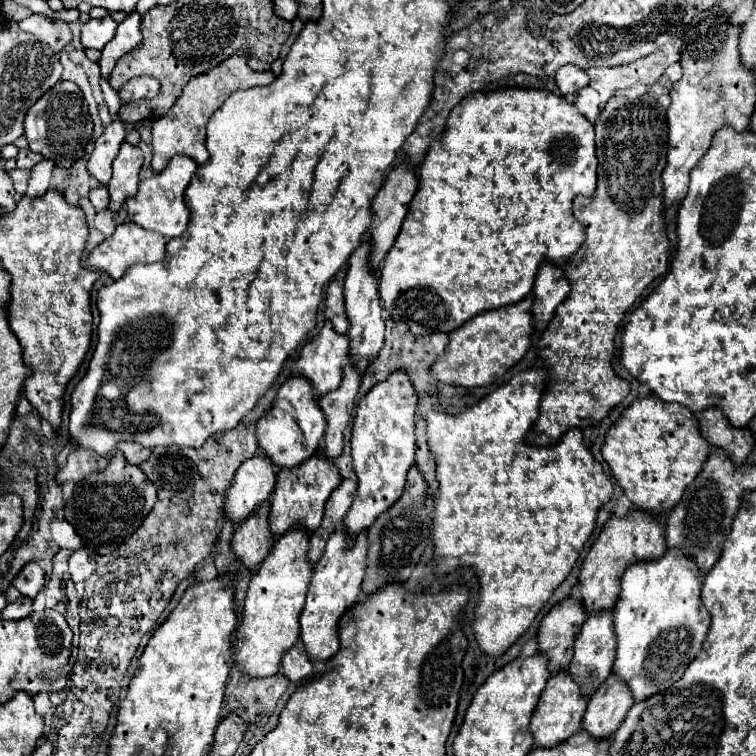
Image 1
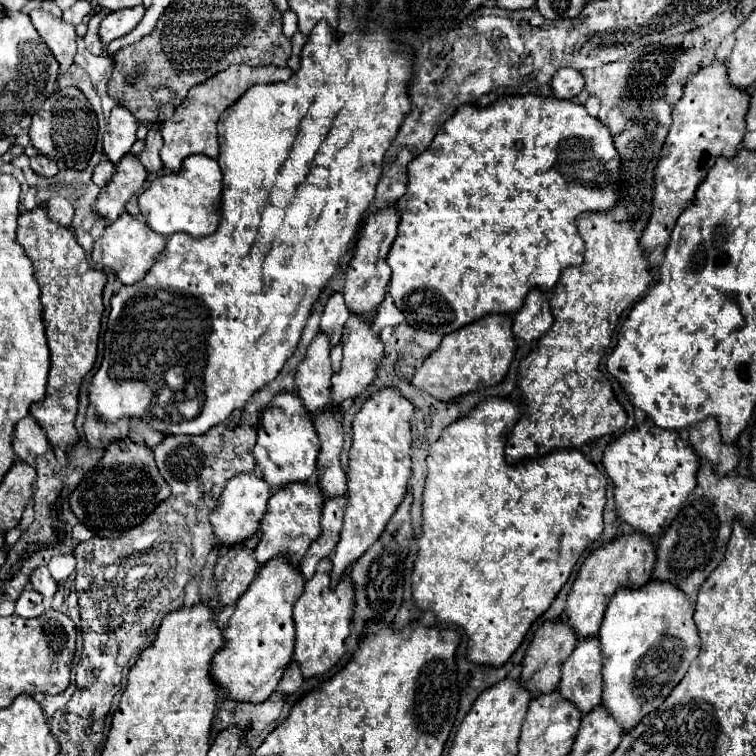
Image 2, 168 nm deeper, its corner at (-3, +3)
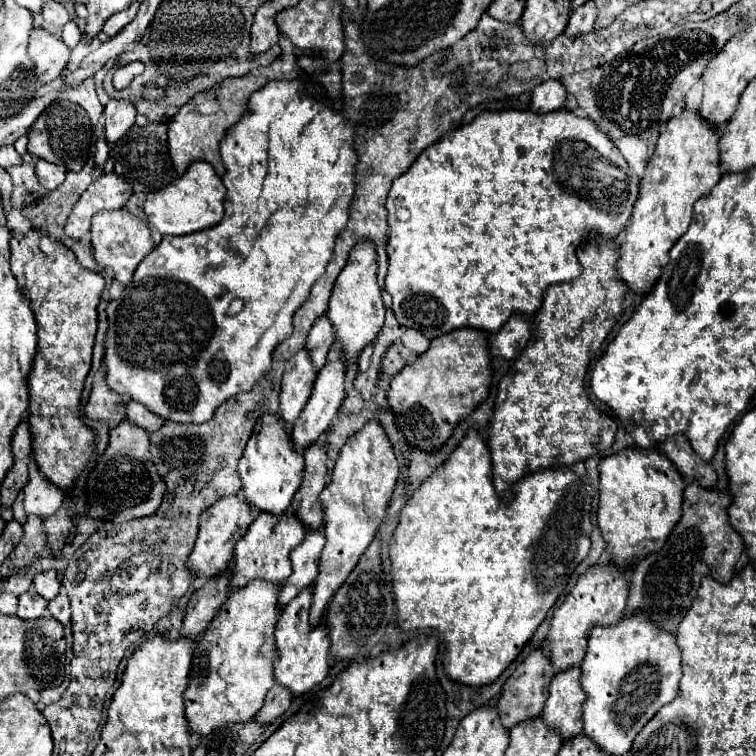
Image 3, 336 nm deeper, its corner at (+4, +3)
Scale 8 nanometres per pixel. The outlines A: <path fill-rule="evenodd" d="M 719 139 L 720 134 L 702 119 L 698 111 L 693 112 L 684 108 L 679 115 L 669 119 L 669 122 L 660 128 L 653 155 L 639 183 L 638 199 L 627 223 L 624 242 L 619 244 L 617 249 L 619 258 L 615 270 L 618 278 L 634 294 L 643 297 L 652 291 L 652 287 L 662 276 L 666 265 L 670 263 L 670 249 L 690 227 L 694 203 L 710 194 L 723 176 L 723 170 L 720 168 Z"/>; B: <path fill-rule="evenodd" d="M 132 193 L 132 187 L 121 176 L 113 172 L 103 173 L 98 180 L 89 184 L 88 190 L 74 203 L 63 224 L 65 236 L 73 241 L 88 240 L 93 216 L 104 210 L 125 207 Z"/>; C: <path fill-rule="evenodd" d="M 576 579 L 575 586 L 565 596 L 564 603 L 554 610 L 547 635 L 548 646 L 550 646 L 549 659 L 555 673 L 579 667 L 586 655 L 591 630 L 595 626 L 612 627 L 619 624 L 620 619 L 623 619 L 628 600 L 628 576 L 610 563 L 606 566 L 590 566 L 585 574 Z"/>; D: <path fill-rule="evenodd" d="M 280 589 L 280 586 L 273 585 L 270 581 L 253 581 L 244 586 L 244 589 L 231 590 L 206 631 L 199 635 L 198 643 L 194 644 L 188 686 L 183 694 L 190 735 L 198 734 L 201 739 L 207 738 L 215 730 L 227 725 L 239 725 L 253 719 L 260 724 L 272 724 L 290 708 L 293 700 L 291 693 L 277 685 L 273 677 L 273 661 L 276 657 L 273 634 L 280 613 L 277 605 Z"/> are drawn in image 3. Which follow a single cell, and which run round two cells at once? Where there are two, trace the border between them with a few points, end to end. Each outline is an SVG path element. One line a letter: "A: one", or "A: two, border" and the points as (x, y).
A: one
B: one
C: one
D: two, border (275, 683), (265, 693), (264, 701), (255, 713), (255, 718)

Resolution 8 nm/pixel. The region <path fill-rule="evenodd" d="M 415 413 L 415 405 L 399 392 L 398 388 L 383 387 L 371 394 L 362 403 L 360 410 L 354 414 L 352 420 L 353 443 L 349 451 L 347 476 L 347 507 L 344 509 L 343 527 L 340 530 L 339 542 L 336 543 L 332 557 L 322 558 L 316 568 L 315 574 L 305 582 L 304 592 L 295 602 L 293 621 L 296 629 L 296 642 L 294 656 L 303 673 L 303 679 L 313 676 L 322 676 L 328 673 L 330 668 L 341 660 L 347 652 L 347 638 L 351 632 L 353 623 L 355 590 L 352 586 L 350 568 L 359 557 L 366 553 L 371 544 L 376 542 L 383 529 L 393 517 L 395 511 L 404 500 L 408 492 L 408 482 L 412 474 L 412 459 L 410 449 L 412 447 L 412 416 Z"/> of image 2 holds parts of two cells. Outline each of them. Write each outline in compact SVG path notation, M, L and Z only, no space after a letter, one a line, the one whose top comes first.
M383 387L362 403L352 420L353 443L349 451L347 476L347 507L339 542L332 554L331 587L339 583L342 574L366 553L408 492L412 474L412 416L415 405L398 388Z
M331 557L322 558L315 574L305 582L304 592L295 602L293 621L296 629L294 656L303 673L303 679L322 676L341 660L347 652L347 638L353 623L355 590L350 571L342 574L335 587L331 587Z

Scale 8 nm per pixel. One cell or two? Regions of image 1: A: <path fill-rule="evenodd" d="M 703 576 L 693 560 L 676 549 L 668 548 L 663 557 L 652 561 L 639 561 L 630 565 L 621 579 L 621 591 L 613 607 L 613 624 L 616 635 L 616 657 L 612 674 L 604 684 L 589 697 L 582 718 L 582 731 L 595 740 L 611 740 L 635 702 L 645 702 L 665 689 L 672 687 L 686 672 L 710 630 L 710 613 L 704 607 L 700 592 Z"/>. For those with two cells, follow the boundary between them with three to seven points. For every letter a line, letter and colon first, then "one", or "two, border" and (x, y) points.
A: two, border (613, 673), (627, 686), (634, 702)

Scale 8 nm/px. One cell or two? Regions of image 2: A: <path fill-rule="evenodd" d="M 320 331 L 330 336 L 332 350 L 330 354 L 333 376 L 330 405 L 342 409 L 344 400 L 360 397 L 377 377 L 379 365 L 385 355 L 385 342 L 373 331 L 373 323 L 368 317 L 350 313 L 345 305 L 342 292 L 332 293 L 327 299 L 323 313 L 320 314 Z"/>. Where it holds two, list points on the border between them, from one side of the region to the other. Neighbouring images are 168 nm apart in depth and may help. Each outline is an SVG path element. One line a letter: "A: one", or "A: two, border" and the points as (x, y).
A: two, border (350, 313), (344, 323), (340, 339), (332, 346)

